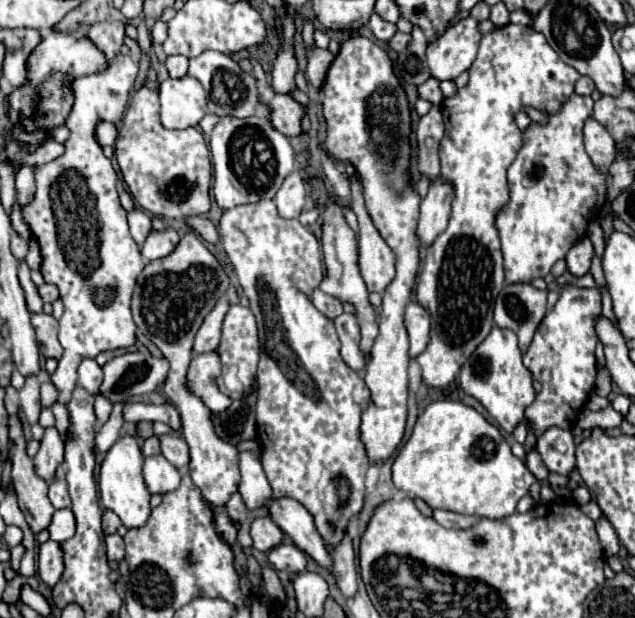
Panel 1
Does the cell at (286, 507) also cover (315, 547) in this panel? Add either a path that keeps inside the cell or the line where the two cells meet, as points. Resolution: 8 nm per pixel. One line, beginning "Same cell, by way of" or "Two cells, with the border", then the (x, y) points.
Same cell, by way of (306, 542)

